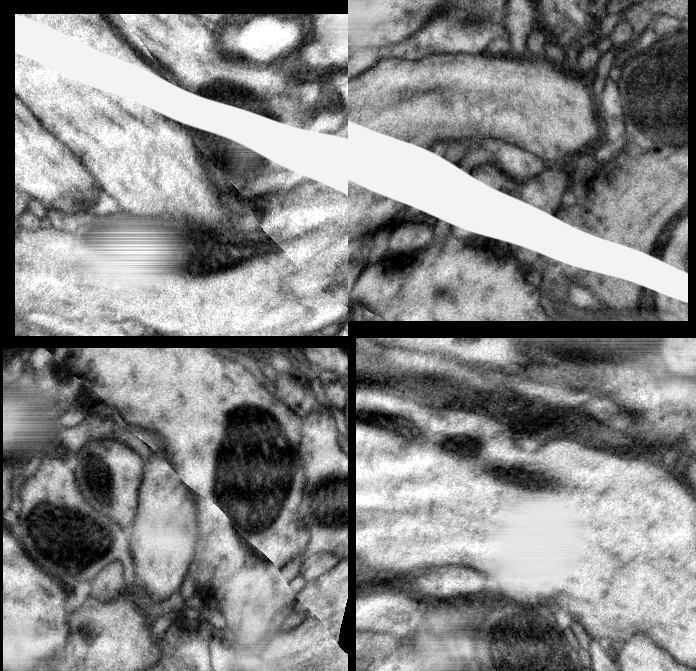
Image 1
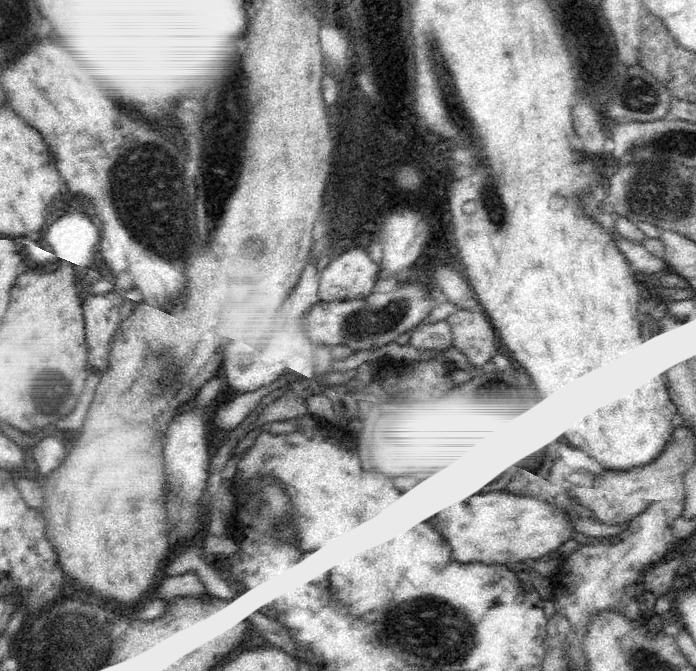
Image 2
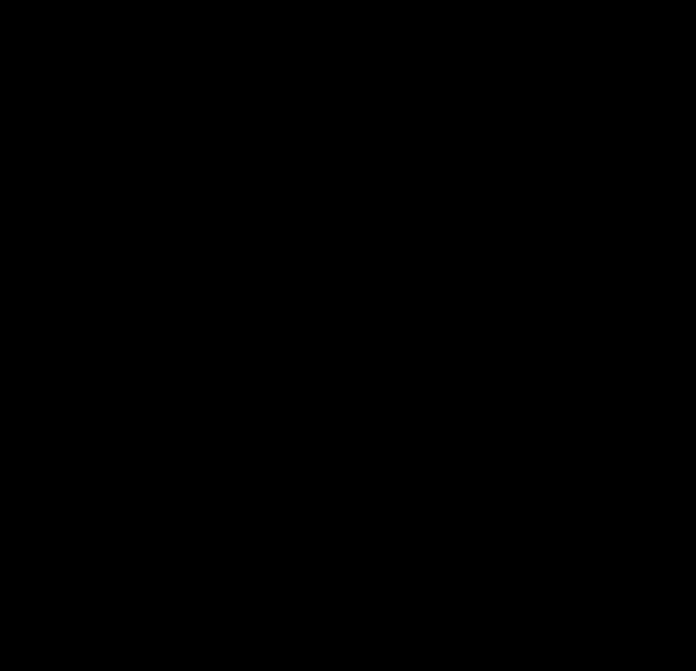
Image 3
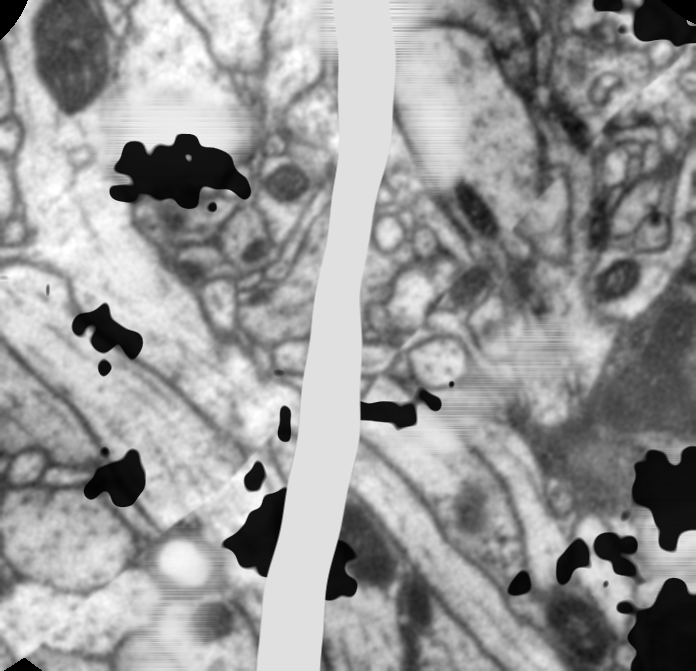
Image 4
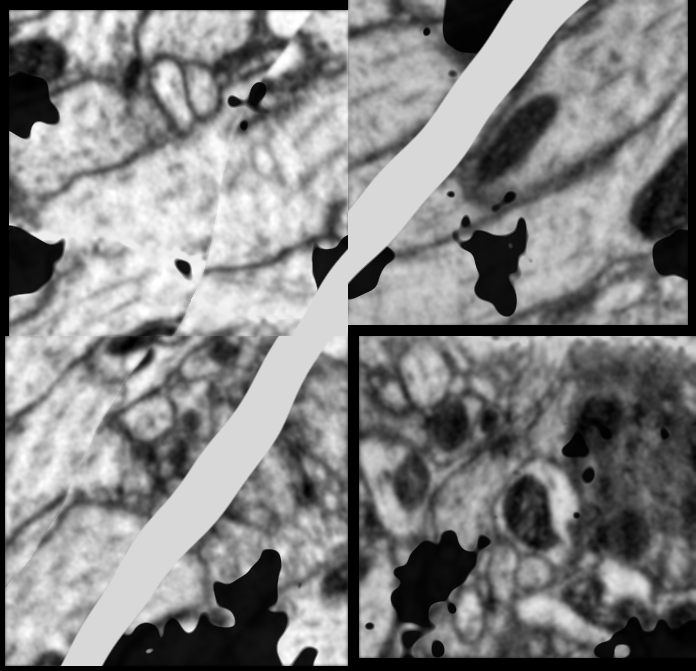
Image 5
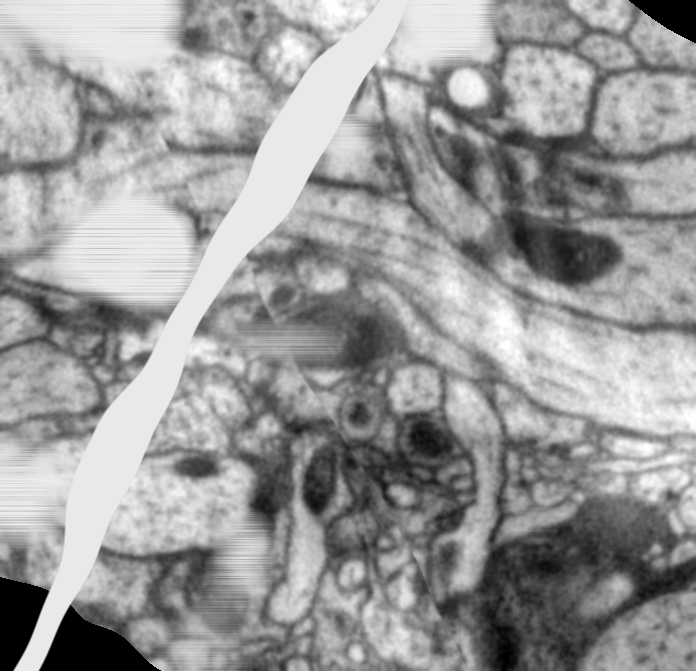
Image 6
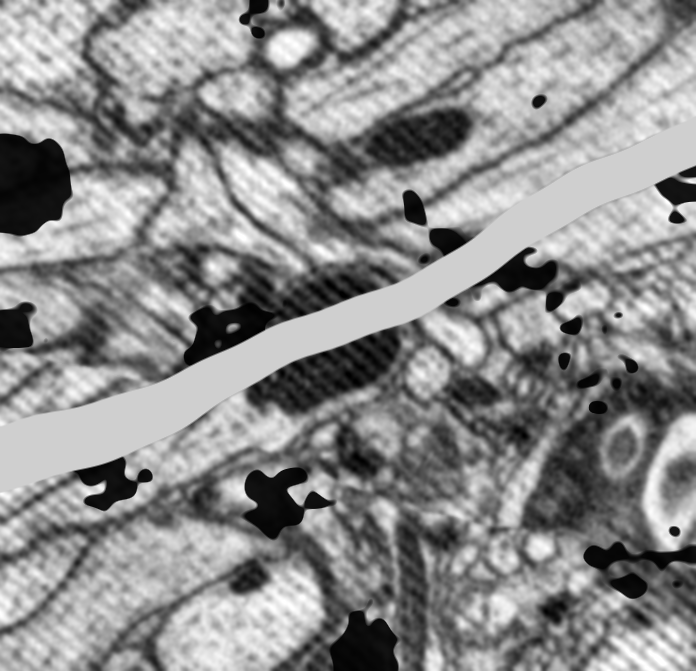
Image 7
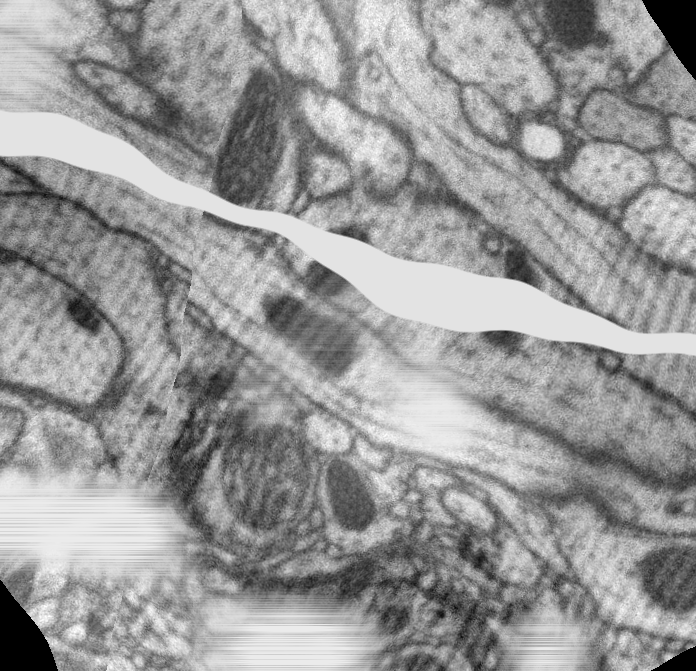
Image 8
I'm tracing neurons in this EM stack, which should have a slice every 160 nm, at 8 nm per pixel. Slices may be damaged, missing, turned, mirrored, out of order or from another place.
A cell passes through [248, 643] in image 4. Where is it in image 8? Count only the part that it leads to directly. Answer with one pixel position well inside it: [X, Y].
[604, 172]

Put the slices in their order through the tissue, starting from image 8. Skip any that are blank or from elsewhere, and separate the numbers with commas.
8, 7, 6, 5, 4, 2, 1

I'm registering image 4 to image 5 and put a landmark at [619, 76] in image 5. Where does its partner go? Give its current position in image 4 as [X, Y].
[464, 670]

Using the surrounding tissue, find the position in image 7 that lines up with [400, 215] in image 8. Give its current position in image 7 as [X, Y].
[258, 228]

